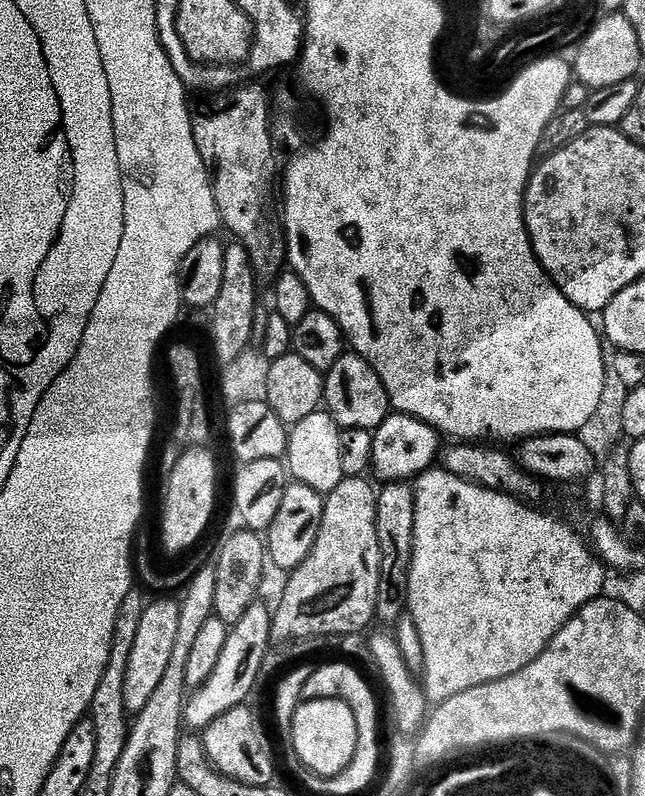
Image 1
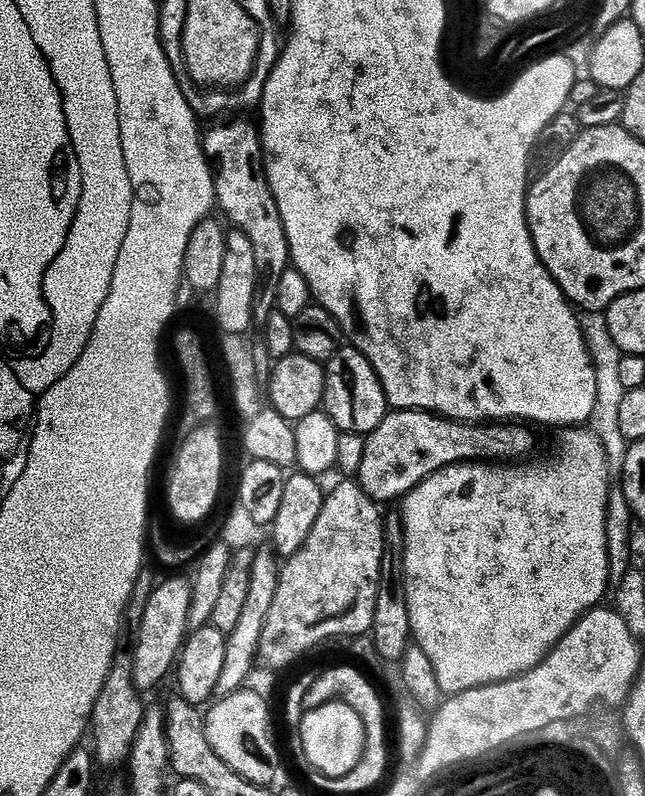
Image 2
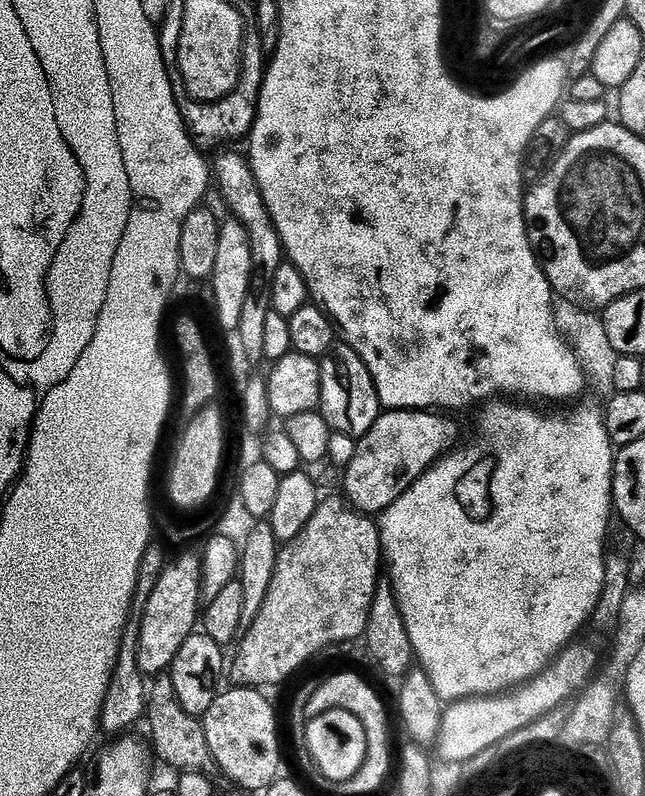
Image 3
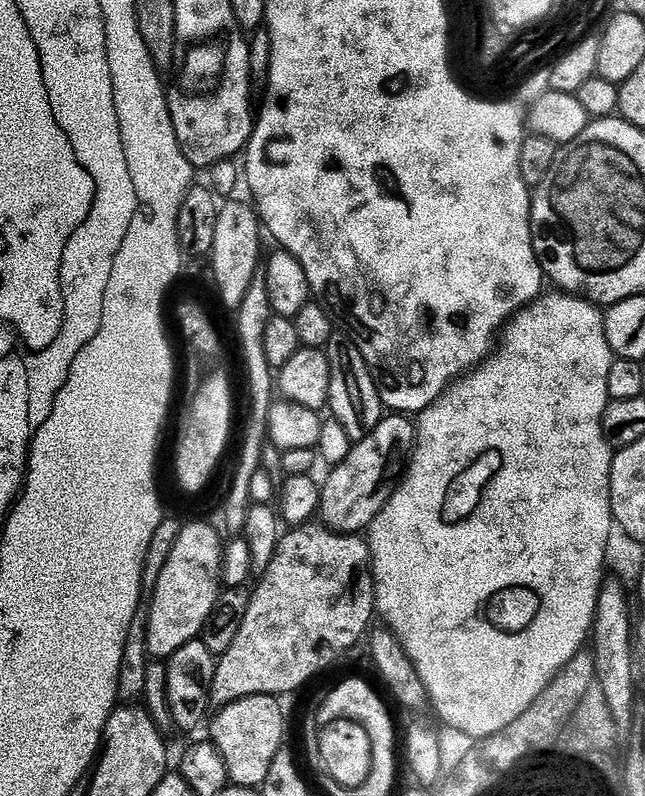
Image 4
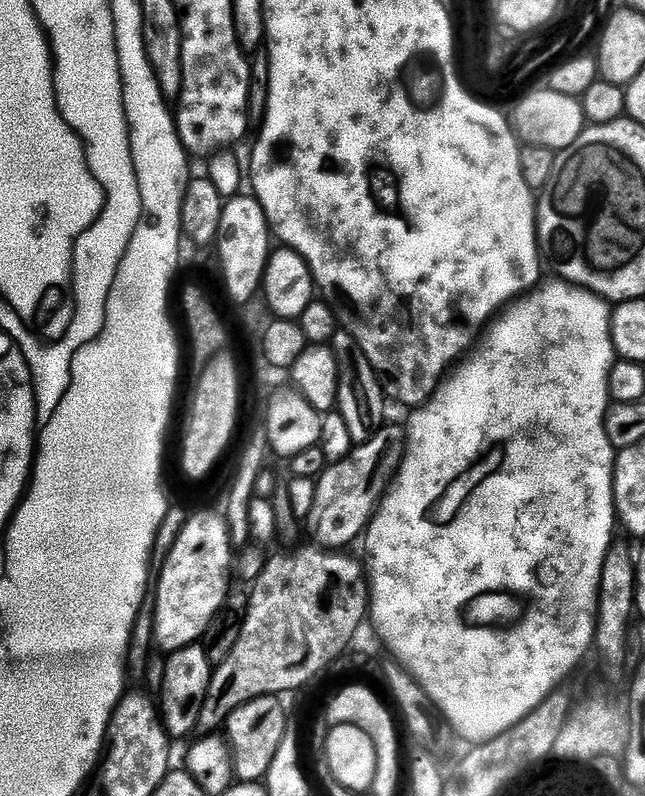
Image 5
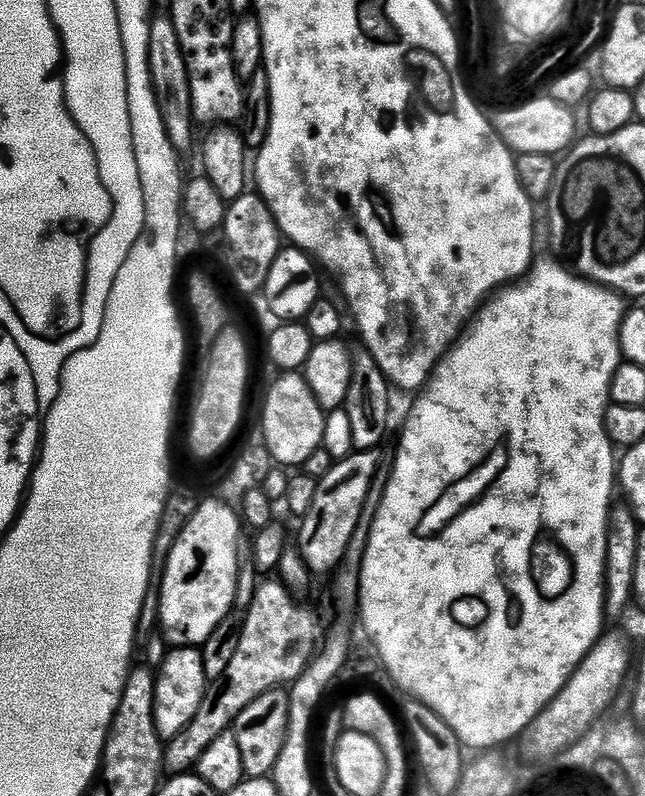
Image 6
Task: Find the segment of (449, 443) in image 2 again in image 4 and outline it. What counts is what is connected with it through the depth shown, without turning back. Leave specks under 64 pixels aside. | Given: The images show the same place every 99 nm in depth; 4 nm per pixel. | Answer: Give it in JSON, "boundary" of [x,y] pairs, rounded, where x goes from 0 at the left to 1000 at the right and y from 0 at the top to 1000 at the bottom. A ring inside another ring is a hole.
{"boundary":[[[602,520],[594,528],[580,535],[580,540],[567,550],[547,557],[543,570],[529,583],[519,584],[509,598],[509,604],[501,604],[496,616],[496,641],[495,647],[501,657],[510,663],[521,665],[522,668],[541,671],[558,671],[580,656],[580,651],[602,634],[602,627],[614,619],[614,614],[622,603],[626,602],[640,568],[648,562],[648,538],[639,533],[631,521]]]}

